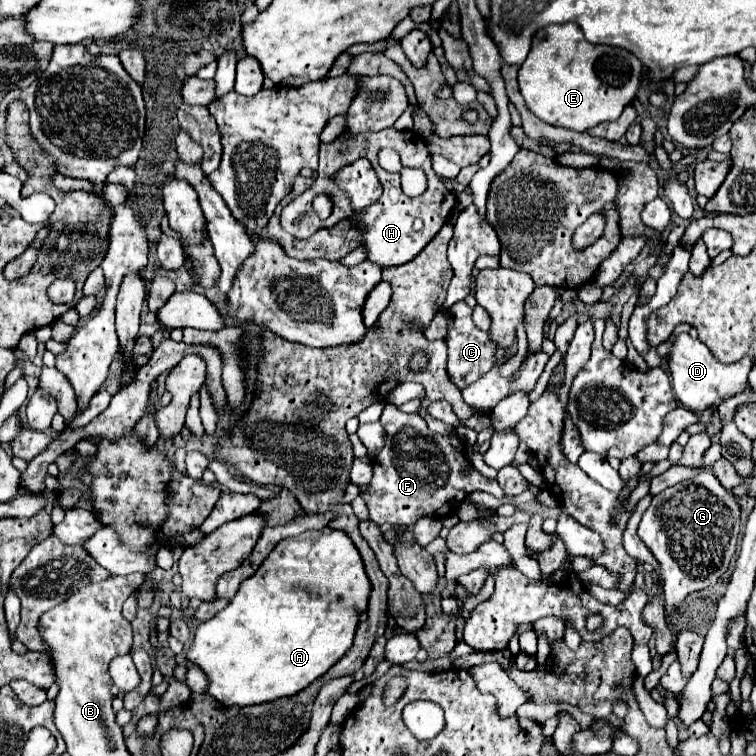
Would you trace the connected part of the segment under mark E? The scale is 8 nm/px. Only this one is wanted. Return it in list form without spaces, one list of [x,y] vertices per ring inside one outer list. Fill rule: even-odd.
[[[565,22],[535,32],[533,48],[519,68],[519,90],[539,120],[585,132],[601,122],[617,120],[623,108],[633,104],[643,76],[643,62],[637,56],[623,48],[591,44],[575,22]]]

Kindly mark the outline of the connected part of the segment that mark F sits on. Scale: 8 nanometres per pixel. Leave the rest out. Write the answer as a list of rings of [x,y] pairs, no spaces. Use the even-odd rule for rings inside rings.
[[[385,404],[379,422],[387,432],[387,442],[373,460],[369,492],[363,492],[373,522],[395,526],[415,524],[419,516],[449,516],[473,490],[485,490],[497,498],[505,496],[497,480],[489,480],[477,470],[471,470],[471,476],[461,476],[461,470],[469,464],[465,444],[457,436],[431,432],[419,414],[401,412],[395,404]]]

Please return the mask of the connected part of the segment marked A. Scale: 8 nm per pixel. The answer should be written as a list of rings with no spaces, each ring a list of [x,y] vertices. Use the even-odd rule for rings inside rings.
[[[325,530],[313,540],[307,558],[298,558],[286,550],[288,539],[270,552],[259,570],[245,580],[227,608],[195,628],[195,638],[187,658],[209,676],[207,694],[225,706],[249,706],[291,696],[323,676],[353,646],[361,612],[367,610],[371,580],[365,574],[363,560],[353,540],[343,530]]]

